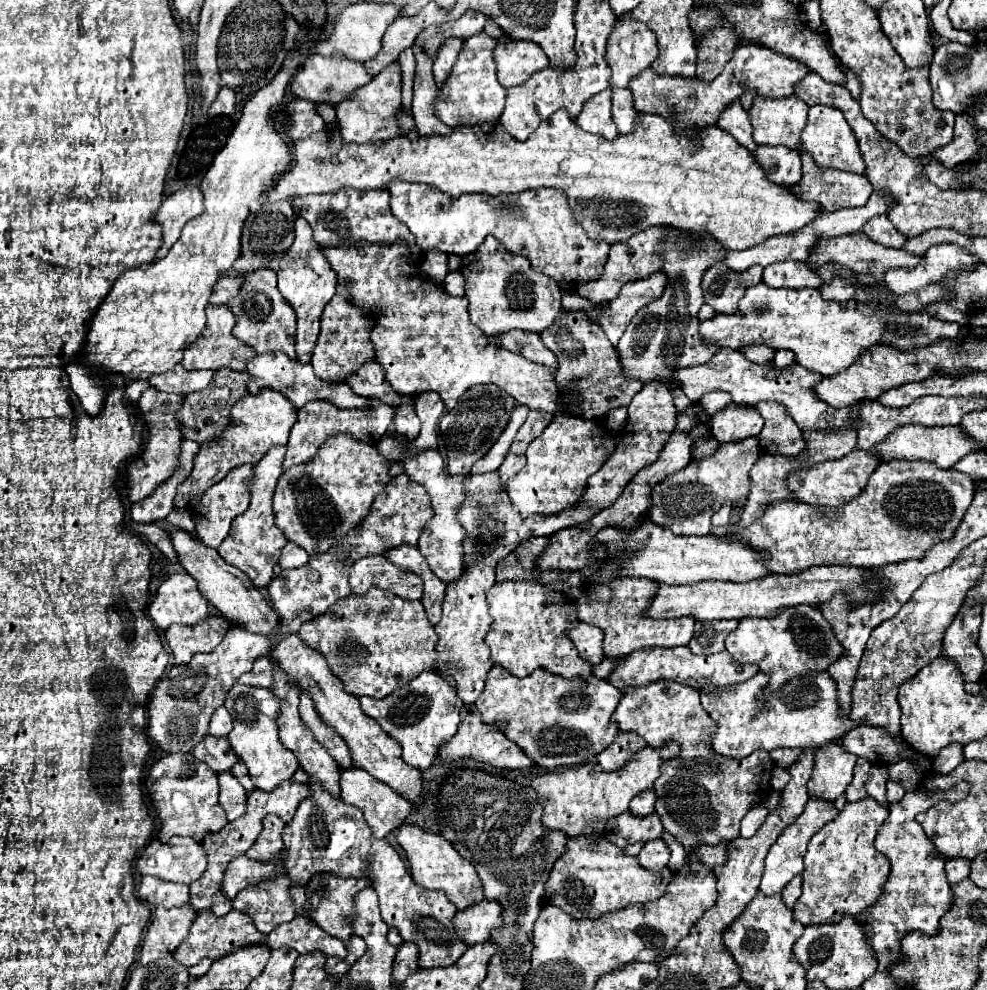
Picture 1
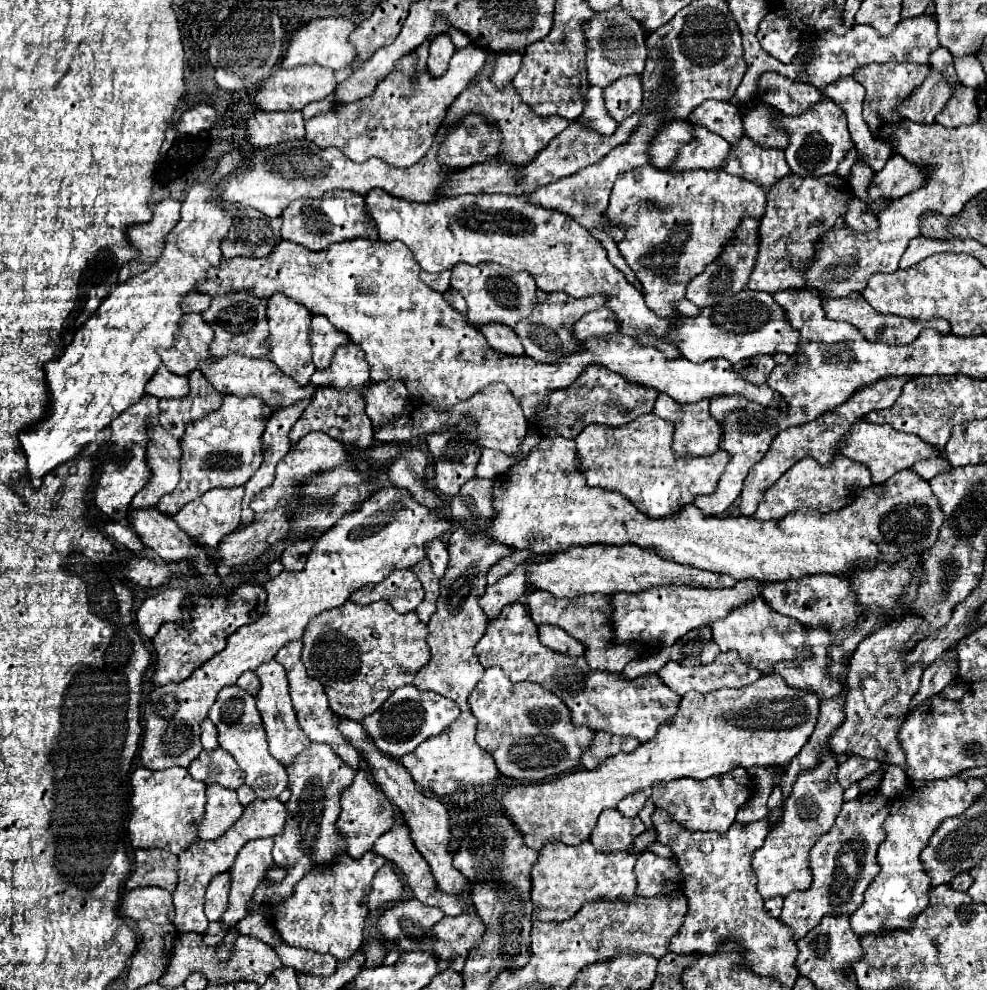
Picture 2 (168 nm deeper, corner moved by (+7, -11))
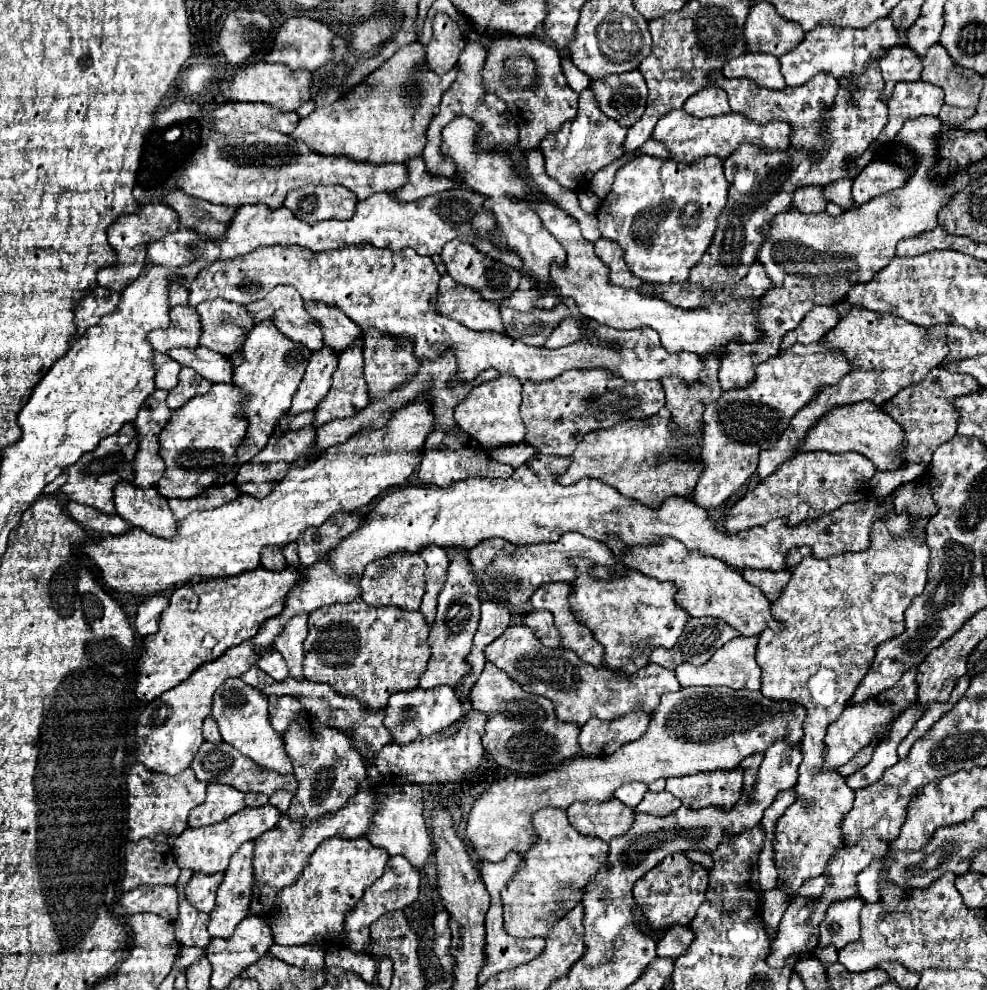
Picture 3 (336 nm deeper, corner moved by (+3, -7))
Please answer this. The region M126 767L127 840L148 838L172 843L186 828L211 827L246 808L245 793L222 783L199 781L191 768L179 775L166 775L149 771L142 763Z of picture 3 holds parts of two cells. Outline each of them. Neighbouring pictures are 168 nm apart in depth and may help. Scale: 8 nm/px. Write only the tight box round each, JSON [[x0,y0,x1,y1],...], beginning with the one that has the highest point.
[[126,762,207,843],[188,783,245,828]]

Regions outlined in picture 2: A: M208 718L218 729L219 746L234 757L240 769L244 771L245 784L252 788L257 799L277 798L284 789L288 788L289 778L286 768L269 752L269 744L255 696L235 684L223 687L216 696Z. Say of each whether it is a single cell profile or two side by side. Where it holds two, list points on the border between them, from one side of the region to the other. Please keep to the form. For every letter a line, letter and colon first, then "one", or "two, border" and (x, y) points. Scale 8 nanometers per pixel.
A: one

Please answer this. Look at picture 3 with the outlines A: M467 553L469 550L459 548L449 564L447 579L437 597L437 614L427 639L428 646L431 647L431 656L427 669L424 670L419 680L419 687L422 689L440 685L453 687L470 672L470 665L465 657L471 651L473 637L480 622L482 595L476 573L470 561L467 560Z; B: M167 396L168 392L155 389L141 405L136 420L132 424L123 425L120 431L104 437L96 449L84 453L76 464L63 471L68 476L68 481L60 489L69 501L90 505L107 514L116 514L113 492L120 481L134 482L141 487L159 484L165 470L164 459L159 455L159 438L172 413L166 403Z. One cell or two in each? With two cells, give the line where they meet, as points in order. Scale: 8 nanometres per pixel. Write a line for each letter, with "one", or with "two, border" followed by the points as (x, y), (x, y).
A: one
B: two, border (131, 424), (137, 439), (137, 447), (131, 466), (133, 481)

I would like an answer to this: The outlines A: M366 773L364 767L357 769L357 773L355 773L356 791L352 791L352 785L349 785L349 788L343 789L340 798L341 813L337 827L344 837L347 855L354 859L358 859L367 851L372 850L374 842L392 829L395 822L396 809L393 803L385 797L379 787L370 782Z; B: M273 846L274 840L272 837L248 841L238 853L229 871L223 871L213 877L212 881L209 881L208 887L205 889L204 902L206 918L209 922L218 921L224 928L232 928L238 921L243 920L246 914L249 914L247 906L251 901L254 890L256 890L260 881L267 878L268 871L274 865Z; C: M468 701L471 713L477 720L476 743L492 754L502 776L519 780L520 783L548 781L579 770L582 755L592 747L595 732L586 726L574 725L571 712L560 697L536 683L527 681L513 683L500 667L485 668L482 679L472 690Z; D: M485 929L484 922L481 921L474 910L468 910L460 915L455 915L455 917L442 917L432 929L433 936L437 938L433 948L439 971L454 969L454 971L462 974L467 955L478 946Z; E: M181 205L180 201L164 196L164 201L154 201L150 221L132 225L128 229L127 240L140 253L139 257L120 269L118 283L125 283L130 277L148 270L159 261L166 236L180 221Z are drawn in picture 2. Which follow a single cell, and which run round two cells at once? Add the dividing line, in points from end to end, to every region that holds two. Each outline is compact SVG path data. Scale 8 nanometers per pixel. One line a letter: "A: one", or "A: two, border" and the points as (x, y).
A: one
B: two, border (229, 871), (231, 887), (226, 908), (219, 918), (219, 922)
C: one
D: one
E: one

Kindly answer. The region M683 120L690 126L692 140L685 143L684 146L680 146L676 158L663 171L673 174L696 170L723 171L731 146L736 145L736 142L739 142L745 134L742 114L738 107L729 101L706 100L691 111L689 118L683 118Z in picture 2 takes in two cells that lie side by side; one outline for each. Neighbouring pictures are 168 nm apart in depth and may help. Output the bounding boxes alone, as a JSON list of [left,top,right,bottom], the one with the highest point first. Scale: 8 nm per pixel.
[[689,100,745,145],[663,118,731,174]]

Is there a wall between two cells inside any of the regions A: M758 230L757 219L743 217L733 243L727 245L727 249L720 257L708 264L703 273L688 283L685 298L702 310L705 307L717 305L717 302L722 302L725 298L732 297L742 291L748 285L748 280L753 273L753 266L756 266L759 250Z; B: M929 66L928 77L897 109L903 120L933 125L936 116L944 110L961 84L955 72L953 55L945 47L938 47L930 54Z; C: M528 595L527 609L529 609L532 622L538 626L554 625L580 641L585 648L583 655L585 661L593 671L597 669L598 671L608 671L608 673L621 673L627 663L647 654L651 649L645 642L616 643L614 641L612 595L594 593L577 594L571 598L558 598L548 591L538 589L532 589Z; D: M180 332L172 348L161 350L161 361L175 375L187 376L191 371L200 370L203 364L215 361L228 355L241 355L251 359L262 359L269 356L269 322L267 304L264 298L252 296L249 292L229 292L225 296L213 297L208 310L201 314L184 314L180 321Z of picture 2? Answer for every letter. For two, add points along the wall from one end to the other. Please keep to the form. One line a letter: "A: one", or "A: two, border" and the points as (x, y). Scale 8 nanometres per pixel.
A: one
B: two, border (931, 68), (934, 67), (955, 87)
C: one
D: two, border (201, 314), (211, 326), (213, 335), (208, 351), (214, 358)

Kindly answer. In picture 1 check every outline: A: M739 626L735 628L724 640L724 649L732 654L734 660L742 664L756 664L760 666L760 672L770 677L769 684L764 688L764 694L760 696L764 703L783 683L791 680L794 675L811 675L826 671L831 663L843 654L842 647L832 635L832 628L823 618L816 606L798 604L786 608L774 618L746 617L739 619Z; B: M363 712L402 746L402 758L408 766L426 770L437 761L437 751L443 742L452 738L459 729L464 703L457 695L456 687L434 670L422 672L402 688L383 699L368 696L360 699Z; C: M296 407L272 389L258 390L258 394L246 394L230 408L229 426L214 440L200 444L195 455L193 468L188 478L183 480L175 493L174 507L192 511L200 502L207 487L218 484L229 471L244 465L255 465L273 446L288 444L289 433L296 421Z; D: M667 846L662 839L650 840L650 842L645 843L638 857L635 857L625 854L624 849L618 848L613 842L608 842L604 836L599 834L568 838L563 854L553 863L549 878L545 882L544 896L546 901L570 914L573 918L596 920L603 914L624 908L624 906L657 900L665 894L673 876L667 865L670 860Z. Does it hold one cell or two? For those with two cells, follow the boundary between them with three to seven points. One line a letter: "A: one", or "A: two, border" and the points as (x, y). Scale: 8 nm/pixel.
A: one
B: one
C: one
D: two, border (638, 857), (638, 863), (647, 869), (657, 871), (665, 867), (667, 868)

